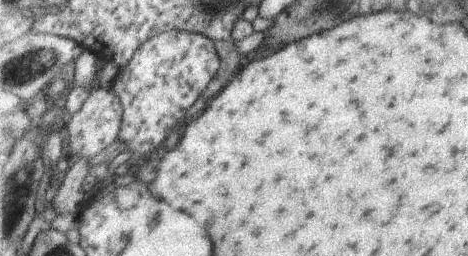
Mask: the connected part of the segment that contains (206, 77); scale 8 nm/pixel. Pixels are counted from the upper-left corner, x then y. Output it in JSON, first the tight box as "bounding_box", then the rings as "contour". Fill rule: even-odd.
{"bounding_box":[110,30,220,158],"contour":[[[186,30],[158,34],[137,49],[129,65],[122,67],[110,83],[121,97],[124,109],[119,139],[126,144],[132,158],[144,157],[158,145],[171,141],[171,132],[206,91],[218,69],[220,55],[214,40]]]}

